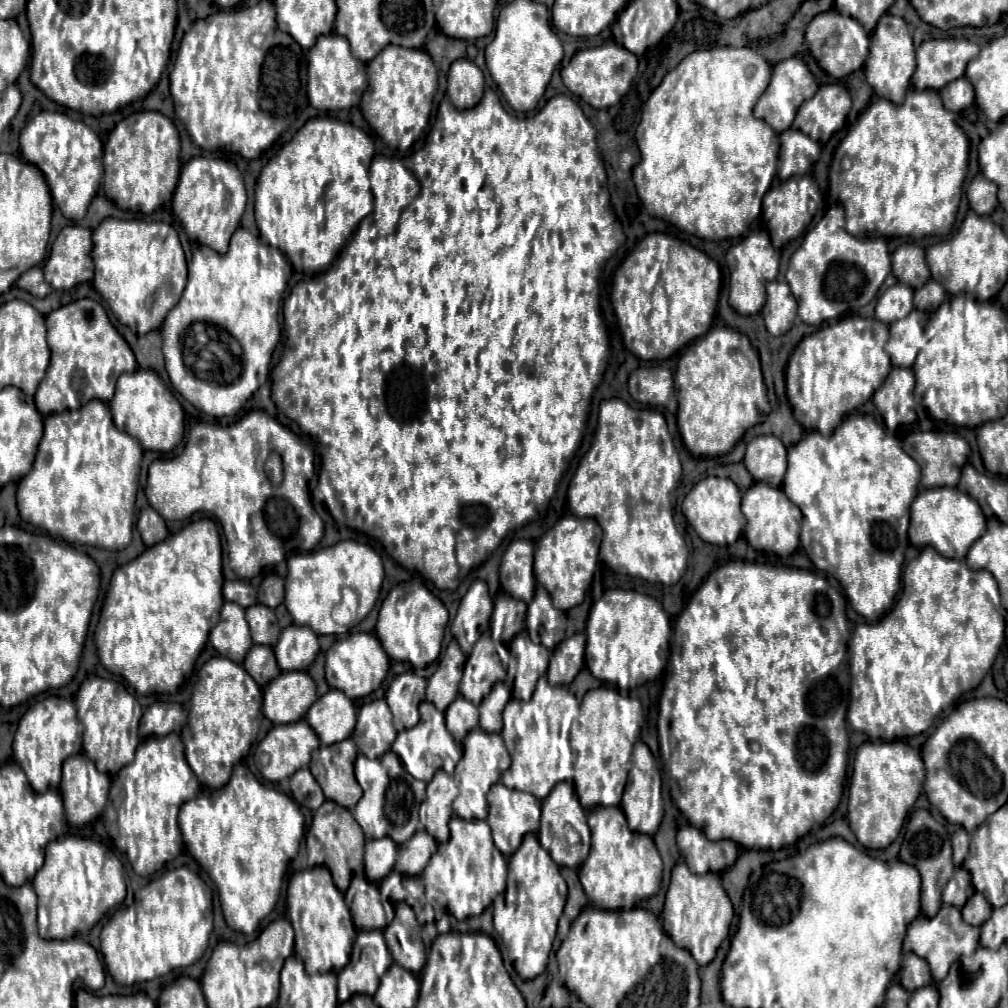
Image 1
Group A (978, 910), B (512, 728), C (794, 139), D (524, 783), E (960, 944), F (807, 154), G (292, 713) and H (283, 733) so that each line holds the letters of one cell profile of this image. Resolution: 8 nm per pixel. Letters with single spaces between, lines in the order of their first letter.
A
B D
C F
E
G
H

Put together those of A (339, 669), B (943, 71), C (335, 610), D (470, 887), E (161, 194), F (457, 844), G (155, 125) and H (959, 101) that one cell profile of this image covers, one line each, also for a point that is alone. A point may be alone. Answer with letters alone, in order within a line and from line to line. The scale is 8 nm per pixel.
A
B
C
D F
E G
H

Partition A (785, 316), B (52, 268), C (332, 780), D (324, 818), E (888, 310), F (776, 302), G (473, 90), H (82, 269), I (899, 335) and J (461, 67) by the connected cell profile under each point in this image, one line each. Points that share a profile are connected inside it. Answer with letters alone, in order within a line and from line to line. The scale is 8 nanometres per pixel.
A F
B H
C
D
E
G J
I

